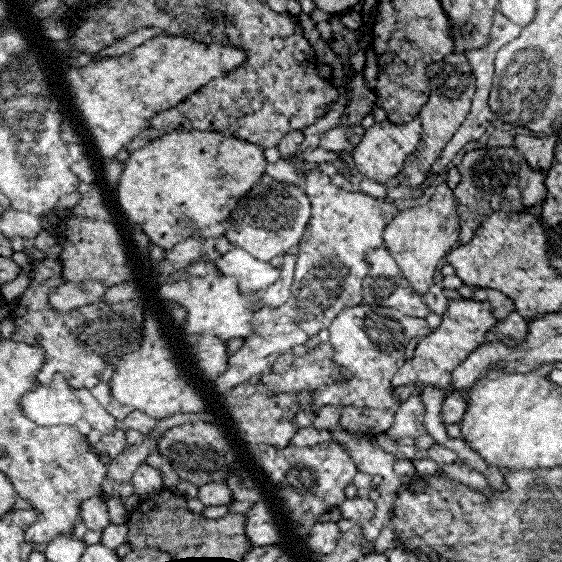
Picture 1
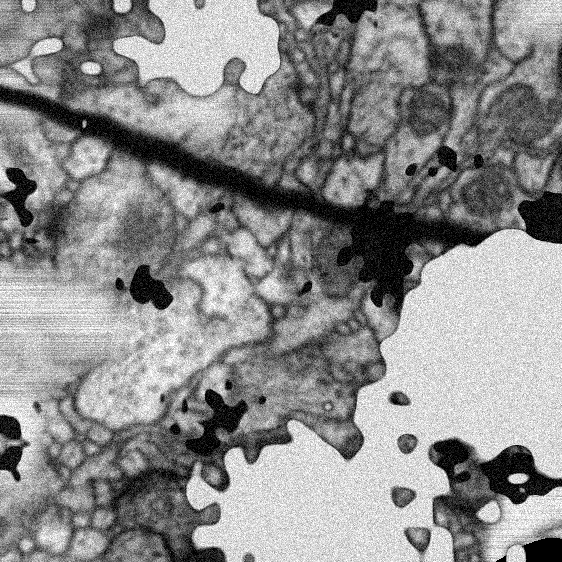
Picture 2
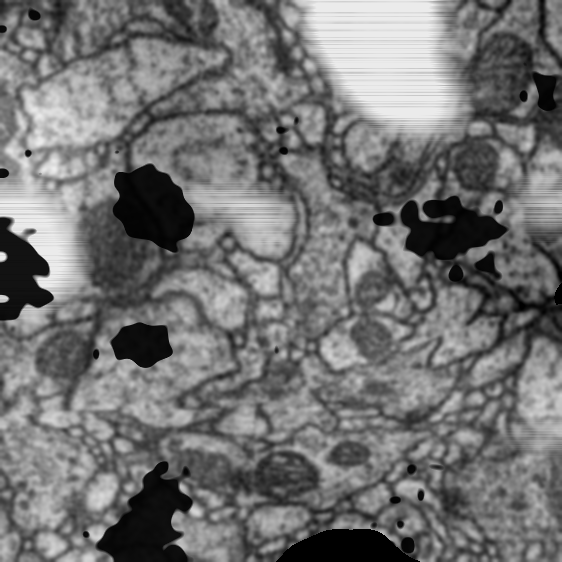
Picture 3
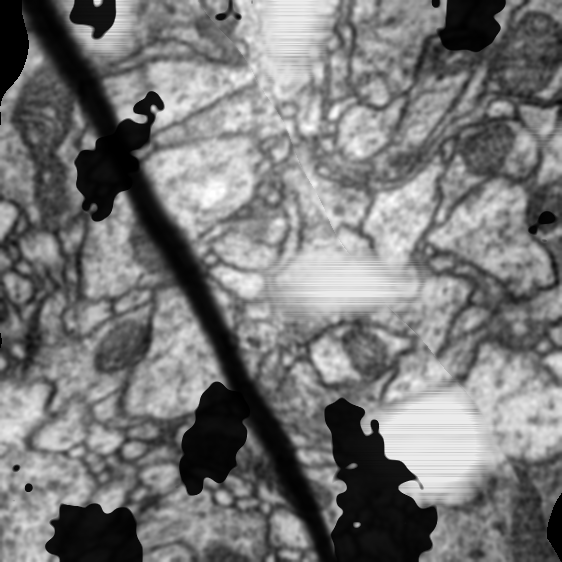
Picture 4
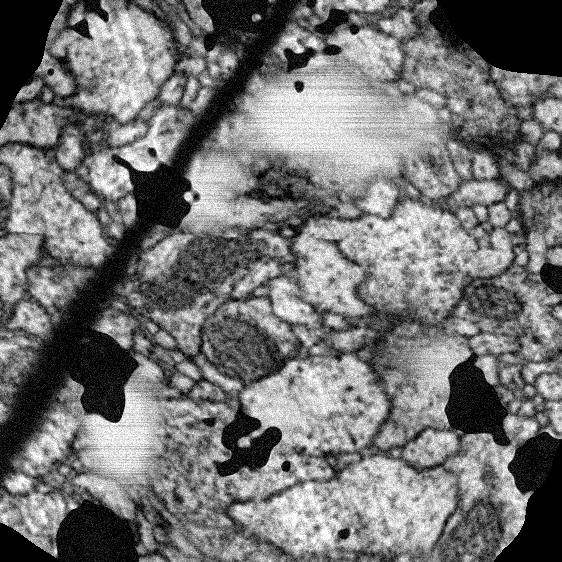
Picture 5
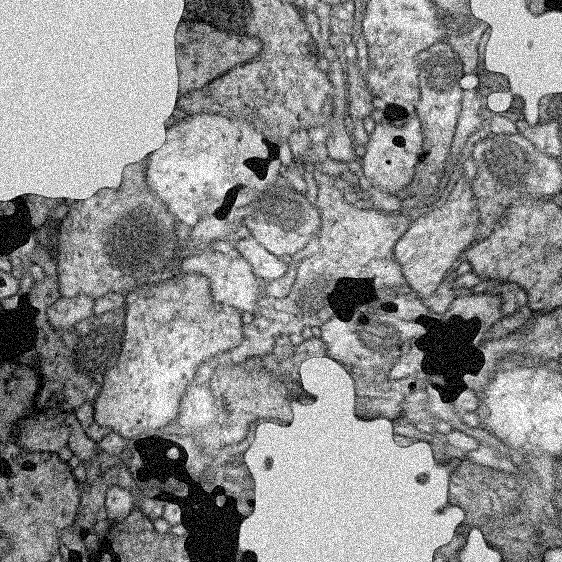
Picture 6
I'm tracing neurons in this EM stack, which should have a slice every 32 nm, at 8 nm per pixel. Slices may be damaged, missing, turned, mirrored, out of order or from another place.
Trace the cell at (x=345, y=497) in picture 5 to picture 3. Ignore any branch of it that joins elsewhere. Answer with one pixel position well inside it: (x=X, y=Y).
(x=93, y=100)

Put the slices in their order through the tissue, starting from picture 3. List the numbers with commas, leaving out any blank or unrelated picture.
3, 4, 6, 1, 2, 5

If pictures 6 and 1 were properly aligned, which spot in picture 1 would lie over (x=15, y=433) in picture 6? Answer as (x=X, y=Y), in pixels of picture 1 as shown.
(x=26, y=408)

